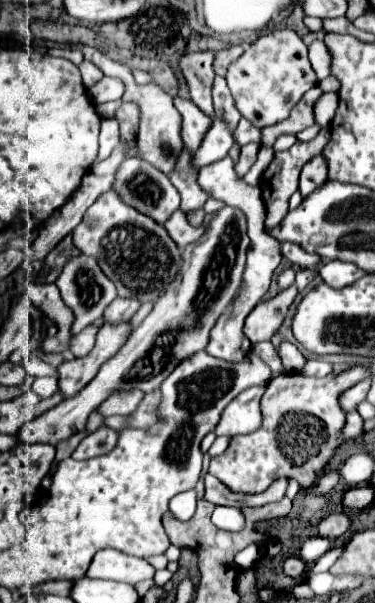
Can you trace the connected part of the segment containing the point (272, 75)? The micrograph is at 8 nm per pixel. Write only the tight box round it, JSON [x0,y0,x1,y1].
[226,28,316,128]

